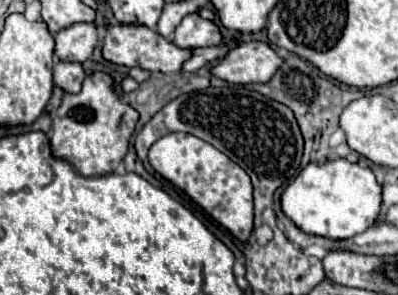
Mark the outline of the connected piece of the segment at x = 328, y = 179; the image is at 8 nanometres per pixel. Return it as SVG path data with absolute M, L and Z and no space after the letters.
M333 159L325 161L323 165L313 165L309 163L281 193L281 207L283 213L305 233L309 235L319 235L327 239L349 239L365 229L369 229L379 215L379 205L381 205L381 185L375 181L375 175L371 169L361 167L357 163L349 163L347 159Z

